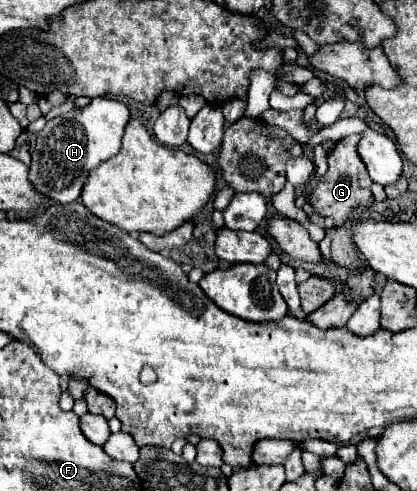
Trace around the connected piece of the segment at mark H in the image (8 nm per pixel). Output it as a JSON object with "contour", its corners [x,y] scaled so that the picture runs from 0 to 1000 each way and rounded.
{"contour":[[[225,198],[216,214],[115,246],[86,279],[86,303],[72,332],[72,369],[86,389],[134,413],[187,409],[206,356],[216,356],[235,332],[249,332],[288,308],[302,246],[312,246],[312,222],[293,206],[259,198]]]}

